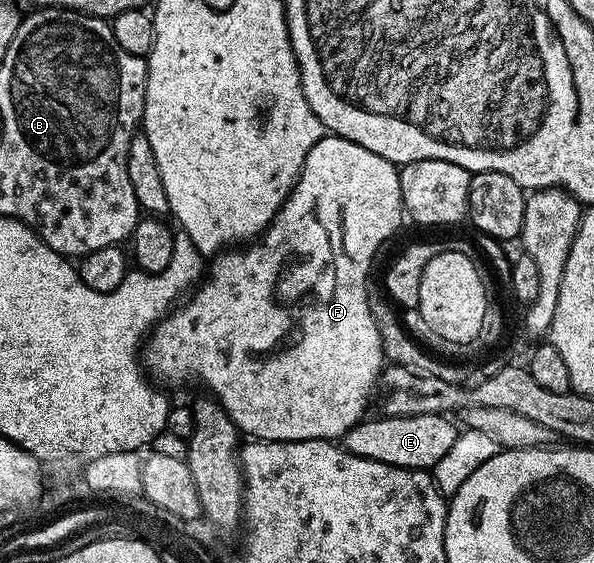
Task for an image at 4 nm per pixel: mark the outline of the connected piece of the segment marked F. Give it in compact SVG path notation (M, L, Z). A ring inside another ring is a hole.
M322 135L319 143L307 151L307 159L297 182L265 232L244 247L216 254L208 266L207 276L192 290L193 298L186 305L178 304L153 326L143 346L143 368L146 374L165 387L181 385L184 381L202 381L210 389L208 392L221 402L238 430L242 434L249 433L245 435L259 441L327 441L344 438L345 433L351 431L351 427L359 424L370 412L369 400L372 397L374 400L381 371L386 364L385 352L379 339L379 327L369 306L371 289L365 284L369 281L373 256L380 251L381 244L400 227L401 217L403 218L403 206L398 166L383 159L383 155L375 155L375 151L367 151L367 147L359 147L359 143L351 143L351 139Z

